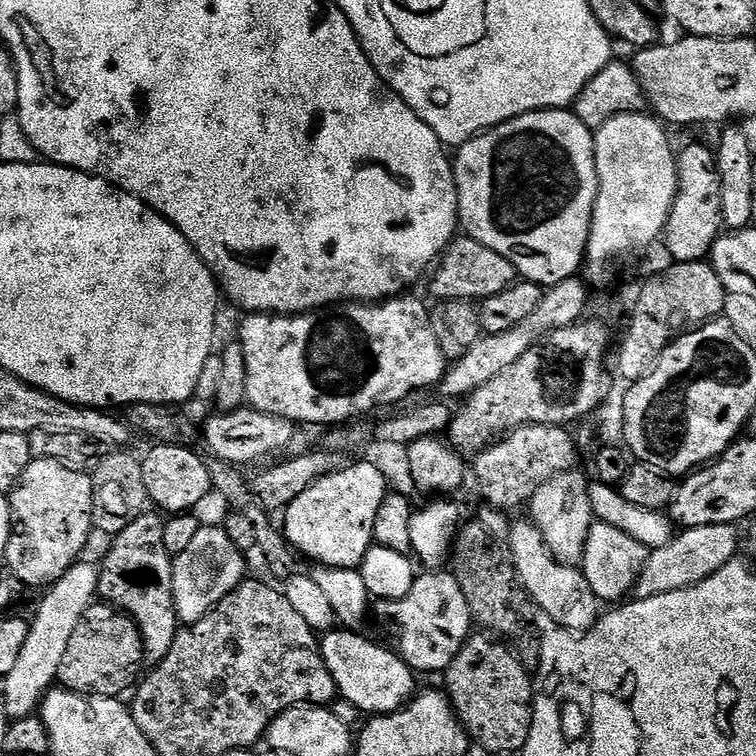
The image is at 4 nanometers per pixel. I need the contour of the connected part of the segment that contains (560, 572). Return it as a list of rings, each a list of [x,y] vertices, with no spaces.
[[[524,518],[510,528],[507,529],[506,552],[516,570],[516,579],[528,593],[528,599],[560,628],[575,633],[591,630],[602,615],[602,602],[594,590],[590,590],[590,582],[586,582],[583,571],[570,564],[559,564],[544,545],[542,534],[531,519]]]

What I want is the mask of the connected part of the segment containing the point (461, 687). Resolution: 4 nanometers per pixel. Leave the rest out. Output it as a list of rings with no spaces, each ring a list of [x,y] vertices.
[[[480,634],[484,636],[469,635],[468,641],[462,646],[462,650],[458,650],[458,654],[454,658],[454,662],[450,662],[450,666],[443,673],[442,679],[448,683],[446,687],[446,695],[452,702],[452,709],[456,711],[456,716],[460,720],[460,725],[464,727],[464,731],[468,733],[471,743],[476,744],[480,748],[485,748],[488,752],[516,752],[519,753],[526,746],[526,738],[530,738],[530,726],[532,725],[532,698],[533,698],[533,677],[530,675],[529,669],[525,668],[523,662],[512,653],[511,648],[499,639],[493,638],[488,634]]]

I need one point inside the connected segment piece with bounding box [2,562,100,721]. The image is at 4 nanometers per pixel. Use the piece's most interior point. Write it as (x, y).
(61, 608)

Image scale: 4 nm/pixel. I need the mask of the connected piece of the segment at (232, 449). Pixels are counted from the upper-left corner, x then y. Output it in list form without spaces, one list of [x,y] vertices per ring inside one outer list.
[[[245,406],[236,412],[212,414],[204,424],[204,444],[213,457],[235,466],[243,466],[242,464],[256,464],[259,460],[267,461],[269,458],[291,453],[291,448],[300,440],[300,432],[301,429],[291,420],[283,420],[265,412],[258,412],[251,406]]]

